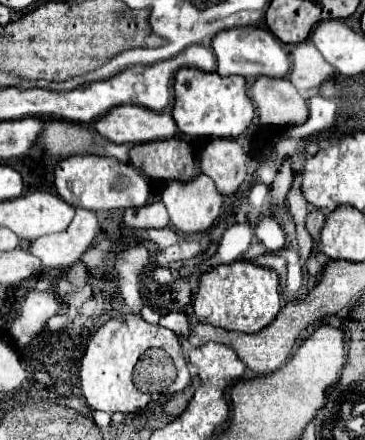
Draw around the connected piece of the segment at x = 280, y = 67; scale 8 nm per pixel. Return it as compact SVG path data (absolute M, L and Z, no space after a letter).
M241 26L241 28L227 28L221 30L213 38L213 52L219 62L217 74L231 76L239 74L245 78L257 78L257 76L273 76L273 78L285 78L289 74L291 62L287 52L283 50L283 44L273 36L271 30L257 28L257 26Z

